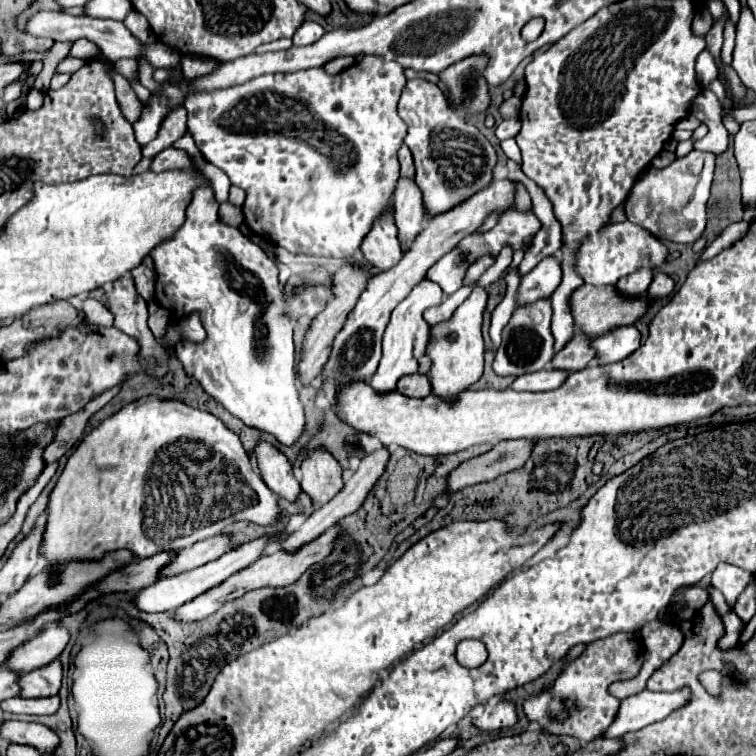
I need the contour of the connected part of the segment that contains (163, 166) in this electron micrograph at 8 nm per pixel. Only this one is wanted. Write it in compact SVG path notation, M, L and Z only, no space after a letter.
M166 148L164 152L160 152L160 154L154 158L150 170L162 172L162 170L170 170L170 168L192 168L192 166L194 166L194 164L192 164L192 160L188 158L186 152L180 152L180 150L176 150L176 148Z

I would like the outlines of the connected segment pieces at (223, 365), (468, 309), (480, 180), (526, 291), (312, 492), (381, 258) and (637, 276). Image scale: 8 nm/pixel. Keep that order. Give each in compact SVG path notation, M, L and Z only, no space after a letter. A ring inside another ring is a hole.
M202 186L198 190L194 190L194 196L192 196L192 202L186 210L186 222L178 228L178 232L174 234L174 238L170 242L164 242L160 244L158 248L152 250L152 260L154 260L154 266L156 266L156 272L158 272L158 280L156 280L156 290L154 290L154 302L162 308L166 308L170 312L170 316L174 320L182 320L184 316L192 314L192 312L198 312L200 314L200 320L202 320L202 326L206 328L206 338L204 342L200 344L192 344L188 340L180 340L180 344L176 344L176 356L180 360L180 364L184 366L184 372L198 380L198 384L202 386L202 390L212 398L216 400L218 404L222 404L230 414L234 414L236 418L240 418L246 426L250 428L256 428L256 430L262 430L262 432L268 432L272 434L280 444L284 446L292 446L302 434L304 434L304 428L306 428L306 418L304 418L304 410L302 410L302 404L298 400L298 390L296 390L296 372L294 372L294 342L292 342L292 320L284 314L286 310L286 304L284 304L284 294L282 294L282 288L278 284L278 268L276 264L248 238L244 236L238 228L230 228L226 224L220 222L218 218L218 202L214 198L214 192L210 186Z
M474 288L470 298L458 306L454 316L432 330L432 342L428 344L428 356L432 358L430 382L432 392L442 400L454 402L456 396L480 380L484 368L484 342L482 342L482 314L488 294L482 288ZM448 334L456 334L454 342L448 342Z
M418 78L408 80L398 102L398 116L408 126L404 144L412 150L416 168L414 180L422 190L424 210L428 216L452 210L456 204L462 204L468 196L484 190L492 182L492 170L496 166L494 146L476 126L468 124L448 106L436 84Z
M556 256L544 258L530 274L526 274L518 288L518 304L528 304L538 298L552 296L552 292L560 286L560 260Z
M314 450L300 466L302 490L312 498L312 506L318 508L332 500L344 486L342 466L326 450Z
M386 212L374 222L372 230L368 232L360 248L366 262L370 262L380 272L394 268L402 260L404 250L398 242L398 230L392 212Z
M642 268L640 272L632 272L632 276L624 276L616 288L624 292L626 296L640 296L642 292L648 290L648 284L652 282L654 272L650 268Z

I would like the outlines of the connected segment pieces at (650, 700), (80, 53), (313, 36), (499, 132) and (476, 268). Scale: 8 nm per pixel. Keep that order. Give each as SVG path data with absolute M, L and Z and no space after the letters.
M688 688L675 692L642 690L632 698L622 700L620 712L604 736L620 738L628 732L636 732L640 728L646 728L648 724L660 722L668 714L672 714L676 708L682 708L682 704L688 703L691 697L691 691Z
M76 40L70 50L70 56L90 60L92 56L100 56L100 48L96 48L96 44L92 44L90 40Z
M304 20L304 24L296 30L294 34L294 46L308 46L314 44L316 40L320 40L320 36L324 34L324 28L312 20Z
M508 118L503 120L495 129L495 134L499 140L514 138L520 131L521 122L519 118Z
M484 256L484 258L480 258L476 264L472 264L470 268L468 268L468 272L466 272L466 280L464 280L464 284L466 286L472 286L484 272L486 272L486 268L492 264L492 256Z

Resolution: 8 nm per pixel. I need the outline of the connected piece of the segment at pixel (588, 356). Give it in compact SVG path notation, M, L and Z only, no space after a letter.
M578 330L574 338L566 344L566 348L554 356L552 366L558 370L576 372L586 368L590 360L594 360L594 354L596 352L592 352L592 336L584 336L584 332Z

